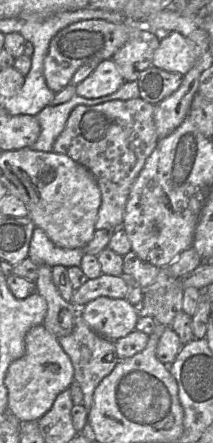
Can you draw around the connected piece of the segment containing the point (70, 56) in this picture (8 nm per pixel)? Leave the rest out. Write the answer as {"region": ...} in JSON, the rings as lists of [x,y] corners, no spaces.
{"region":[[[101,19],[83,20],[61,29],[50,41],[44,59],[44,77],[46,84],[54,93],[62,91],[75,72],[84,64],[93,60],[112,59],[114,53],[128,40],[133,23],[112,23]]]}

